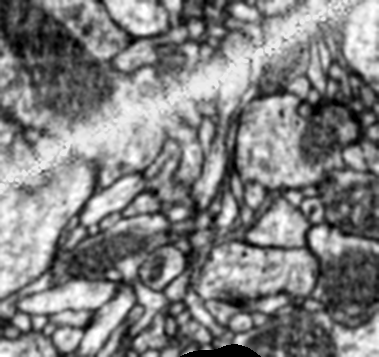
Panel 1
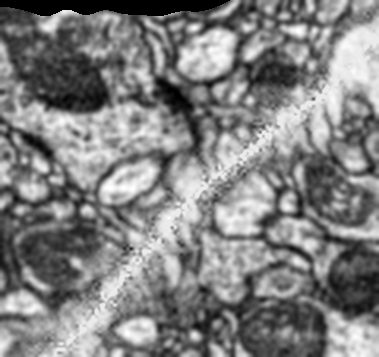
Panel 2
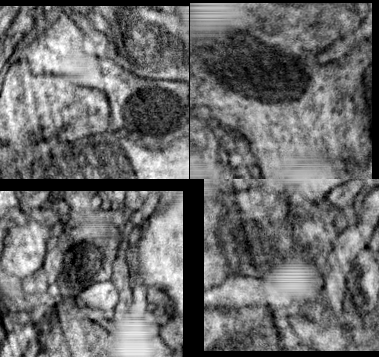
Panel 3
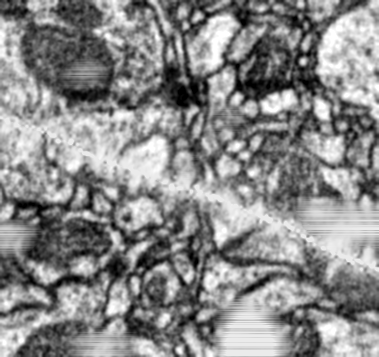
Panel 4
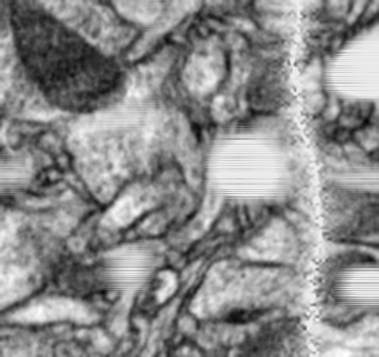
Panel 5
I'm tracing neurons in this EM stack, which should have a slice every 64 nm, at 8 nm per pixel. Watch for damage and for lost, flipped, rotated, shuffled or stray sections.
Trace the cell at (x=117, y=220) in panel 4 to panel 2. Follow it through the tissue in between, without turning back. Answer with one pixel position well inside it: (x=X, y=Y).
(x=133, y=218)

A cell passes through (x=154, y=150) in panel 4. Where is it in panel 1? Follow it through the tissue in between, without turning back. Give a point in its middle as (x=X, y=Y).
(x=114, y=199)

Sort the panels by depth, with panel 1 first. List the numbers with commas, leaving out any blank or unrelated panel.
1, 5, 3, 2, 4

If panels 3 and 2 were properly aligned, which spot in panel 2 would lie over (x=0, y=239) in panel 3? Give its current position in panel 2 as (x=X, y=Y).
(x=171, y=51)

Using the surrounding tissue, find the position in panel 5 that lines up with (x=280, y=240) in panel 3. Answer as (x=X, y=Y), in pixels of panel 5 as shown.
(x=84, y=259)

